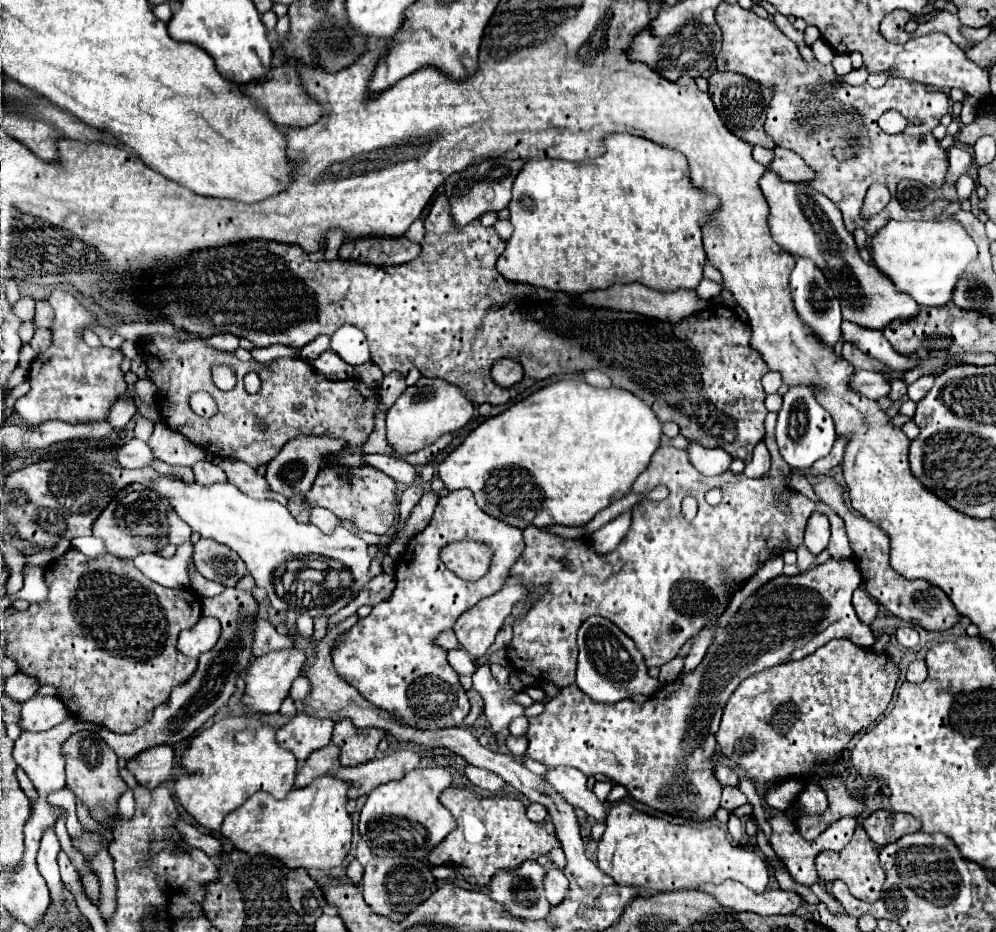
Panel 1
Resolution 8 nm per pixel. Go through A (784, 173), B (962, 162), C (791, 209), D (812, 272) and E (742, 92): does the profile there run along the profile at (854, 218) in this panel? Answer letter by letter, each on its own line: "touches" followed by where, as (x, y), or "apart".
A: touches (801, 158)
B: touches (948, 166)
C: touches (833, 204)
D: apart
E: touches (762, 87)

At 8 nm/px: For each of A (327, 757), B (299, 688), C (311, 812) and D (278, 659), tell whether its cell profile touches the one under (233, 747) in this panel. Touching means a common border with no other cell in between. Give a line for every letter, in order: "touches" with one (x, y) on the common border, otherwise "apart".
A: touches (295, 775)
B: apart
C: touches (249, 797)
D: touches (253, 711)

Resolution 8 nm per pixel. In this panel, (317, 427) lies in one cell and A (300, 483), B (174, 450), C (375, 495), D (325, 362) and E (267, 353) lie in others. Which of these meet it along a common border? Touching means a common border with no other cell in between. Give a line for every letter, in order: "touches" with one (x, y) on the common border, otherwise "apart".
A: touches (313, 436)
B: touches (184, 436)
C: touches (342, 470)
D: touches (327, 377)
E: touches (283, 357)

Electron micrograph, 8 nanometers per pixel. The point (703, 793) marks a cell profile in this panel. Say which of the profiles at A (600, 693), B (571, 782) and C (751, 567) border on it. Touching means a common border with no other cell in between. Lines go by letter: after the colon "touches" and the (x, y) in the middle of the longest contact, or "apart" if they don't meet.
A: touches (598, 702)
B: touches (571, 766)
C: touches (841, 557)

